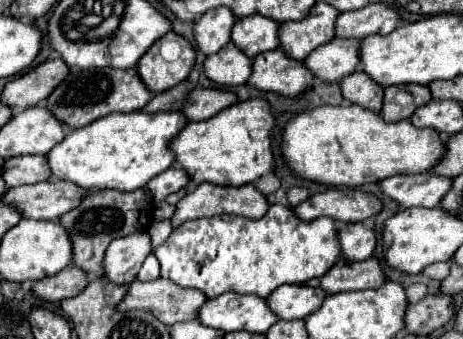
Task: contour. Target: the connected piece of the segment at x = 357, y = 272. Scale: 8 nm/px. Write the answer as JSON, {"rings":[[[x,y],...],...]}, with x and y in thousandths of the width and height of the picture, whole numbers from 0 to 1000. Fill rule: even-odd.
{"rings":[[[795,761],[782,773],[739,773],[730,767],[700,814],[661,832],[661,844],[695,850],[704,867],[786,855],[786,850],[821,850],[829,838],[829,808],[812,761]]]}

